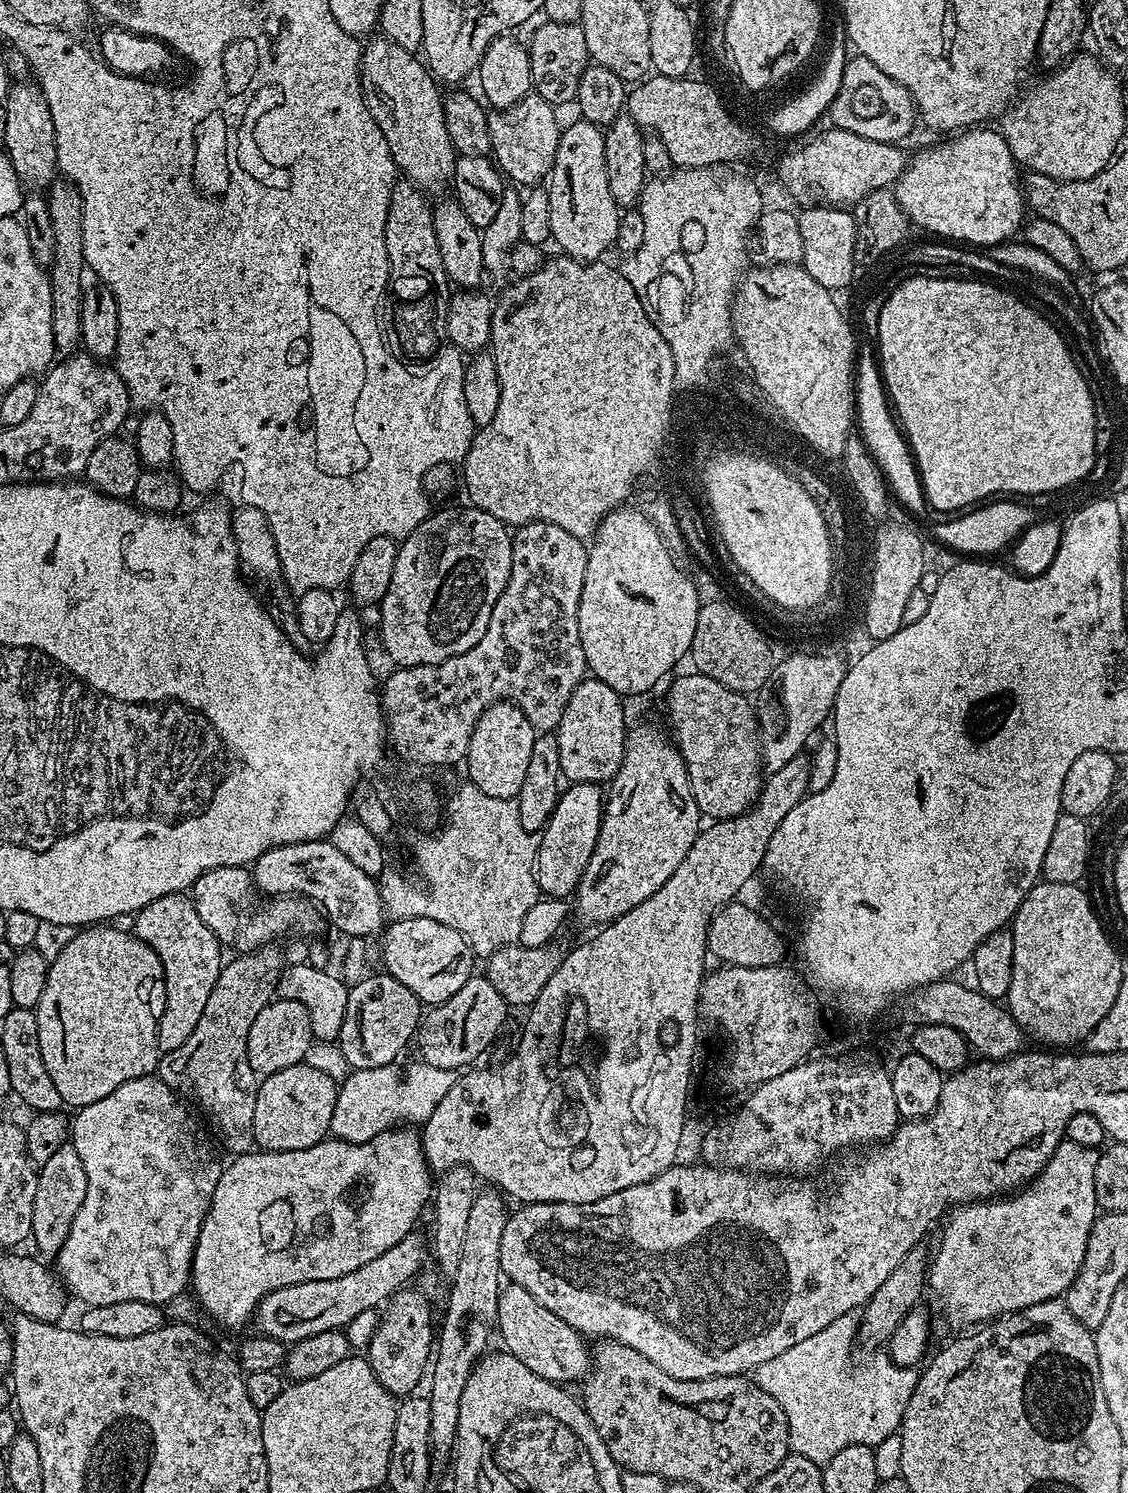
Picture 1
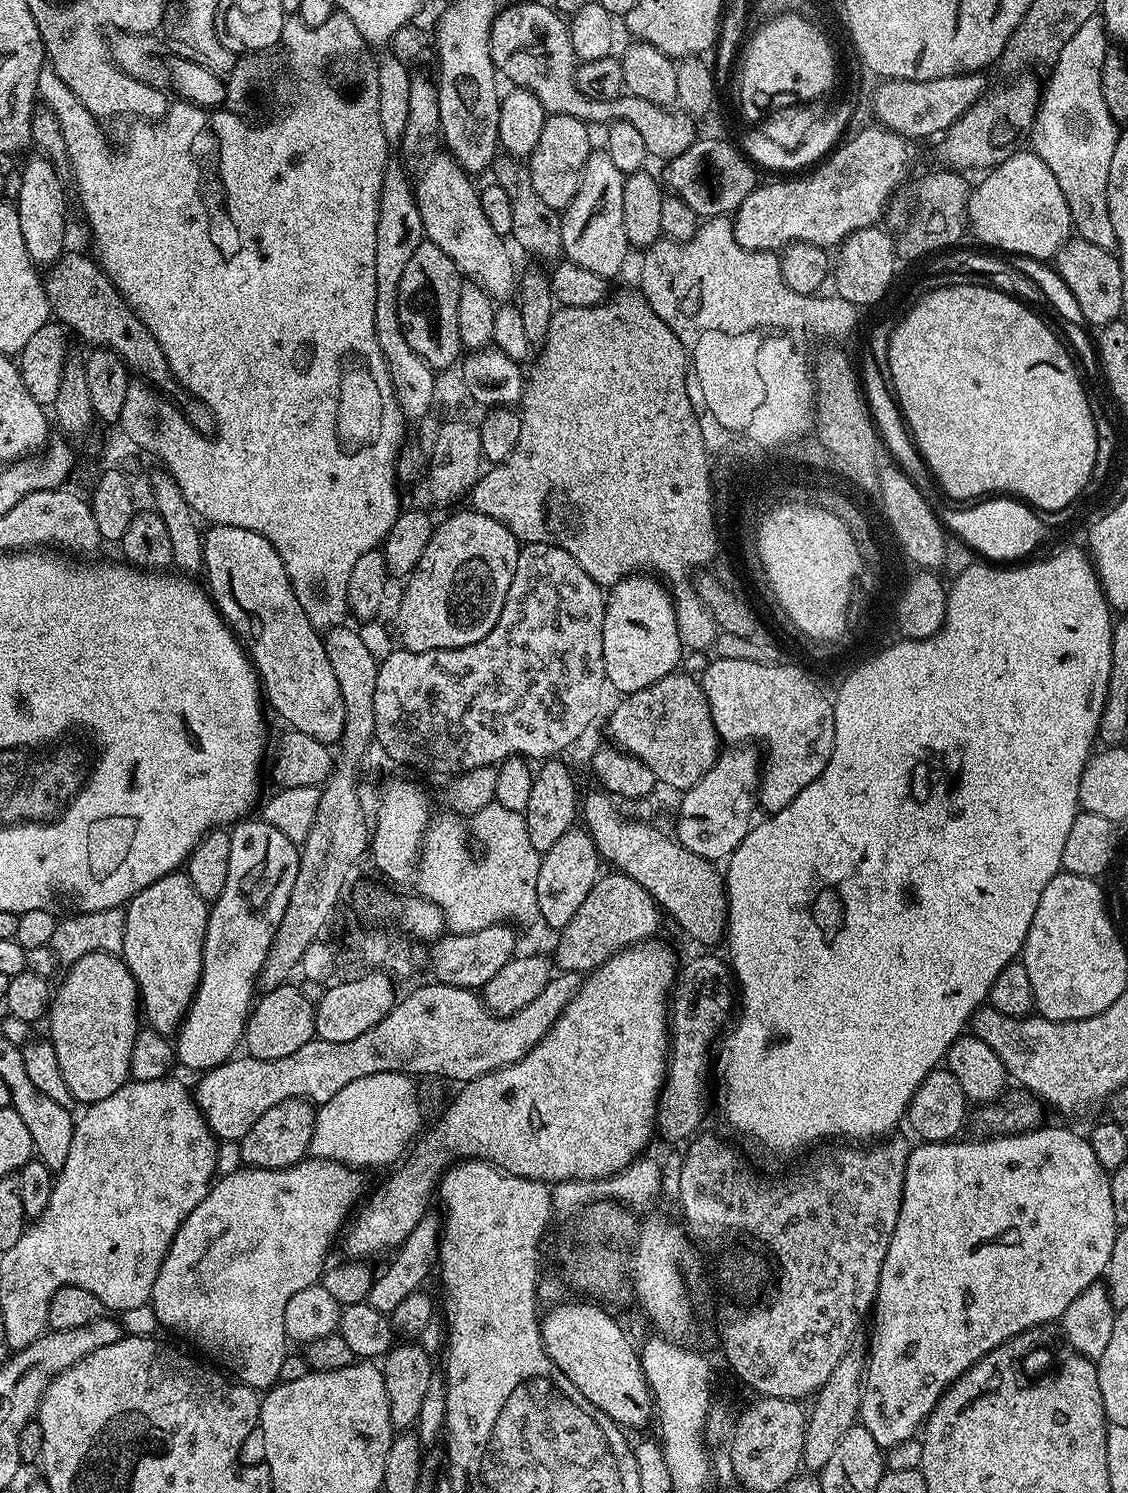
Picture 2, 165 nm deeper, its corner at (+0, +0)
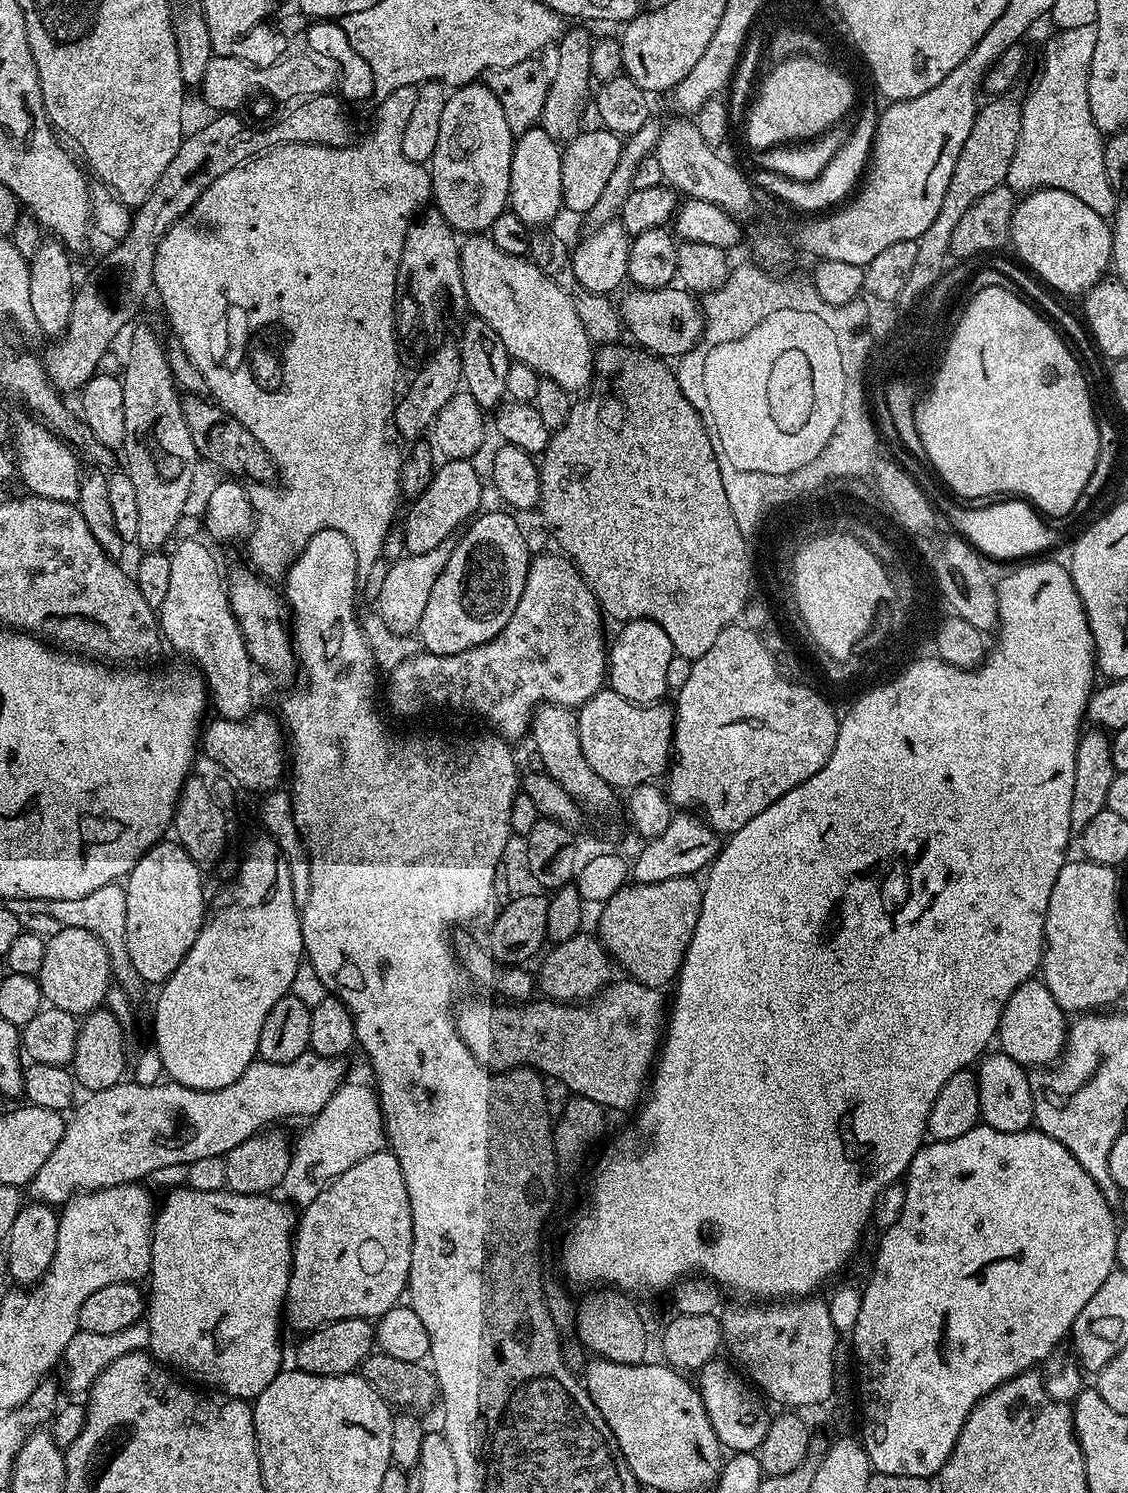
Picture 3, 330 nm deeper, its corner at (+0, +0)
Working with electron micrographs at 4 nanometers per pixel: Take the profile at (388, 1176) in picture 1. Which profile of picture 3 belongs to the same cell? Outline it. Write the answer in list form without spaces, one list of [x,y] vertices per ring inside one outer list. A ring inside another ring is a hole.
[[[176,1188],[155,1213],[150,1273],[152,1296],[150,1292],[146,1304],[147,1351],[181,1377],[189,1376],[184,1377],[189,1381],[201,1380],[204,1384],[213,1384],[215,1391],[225,1397],[252,1402],[282,1371],[280,1324],[282,1328],[298,1216],[291,1203],[280,1198],[275,1200],[277,1197],[272,1194],[247,1196],[219,1191]]]

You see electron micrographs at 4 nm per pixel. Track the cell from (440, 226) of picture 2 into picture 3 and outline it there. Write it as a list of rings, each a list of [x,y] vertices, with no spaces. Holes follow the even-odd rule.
[[[472,234],[461,243],[460,265],[467,307],[472,307],[476,311],[473,313],[496,331],[498,338],[502,338],[502,346],[506,346],[509,357],[515,363],[530,366],[540,377],[558,382],[558,386],[570,394],[583,393],[593,383],[594,344],[588,339],[588,332],[578,318],[578,310],[574,310],[570,294],[566,294],[562,286],[555,284],[531,259],[498,250],[488,234]]]

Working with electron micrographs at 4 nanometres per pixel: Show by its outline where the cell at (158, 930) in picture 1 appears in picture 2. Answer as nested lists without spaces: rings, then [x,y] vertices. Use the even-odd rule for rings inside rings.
[[[177,870],[158,878],[146,890],[142,890],[133,900],[128,901],[125,912],[125,938],[122,941],[122,959],[124,965],[136,983],[140,993],[140,1008],[143,1019],[160,1036],[171,1037],[184,1023],[184,1015],[196,996],[196,987],[200,984],[202,972],[202,950],[206,938],[209,905],[194,890],[190,878]]]

